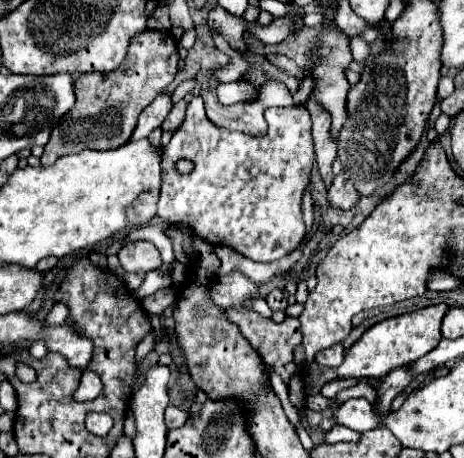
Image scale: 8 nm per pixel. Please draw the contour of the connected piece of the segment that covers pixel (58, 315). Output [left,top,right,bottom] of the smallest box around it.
[45,302,69,326]

